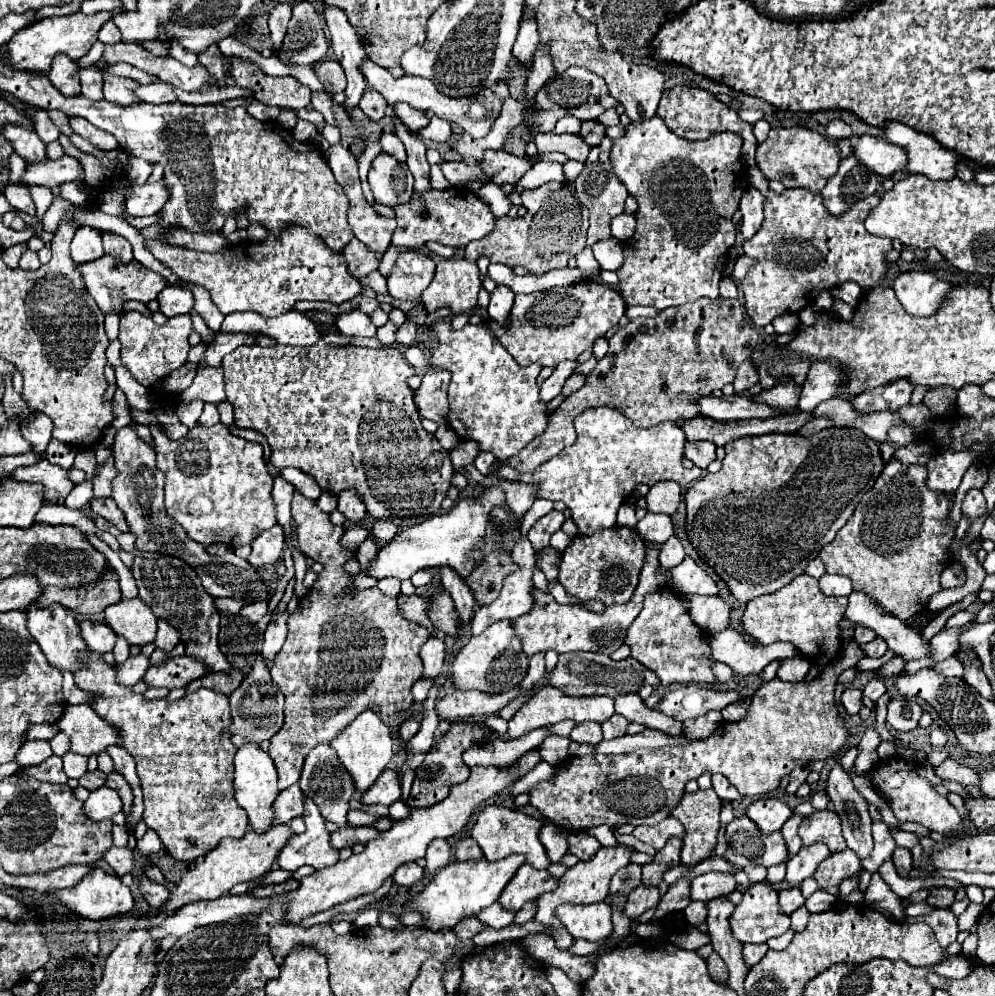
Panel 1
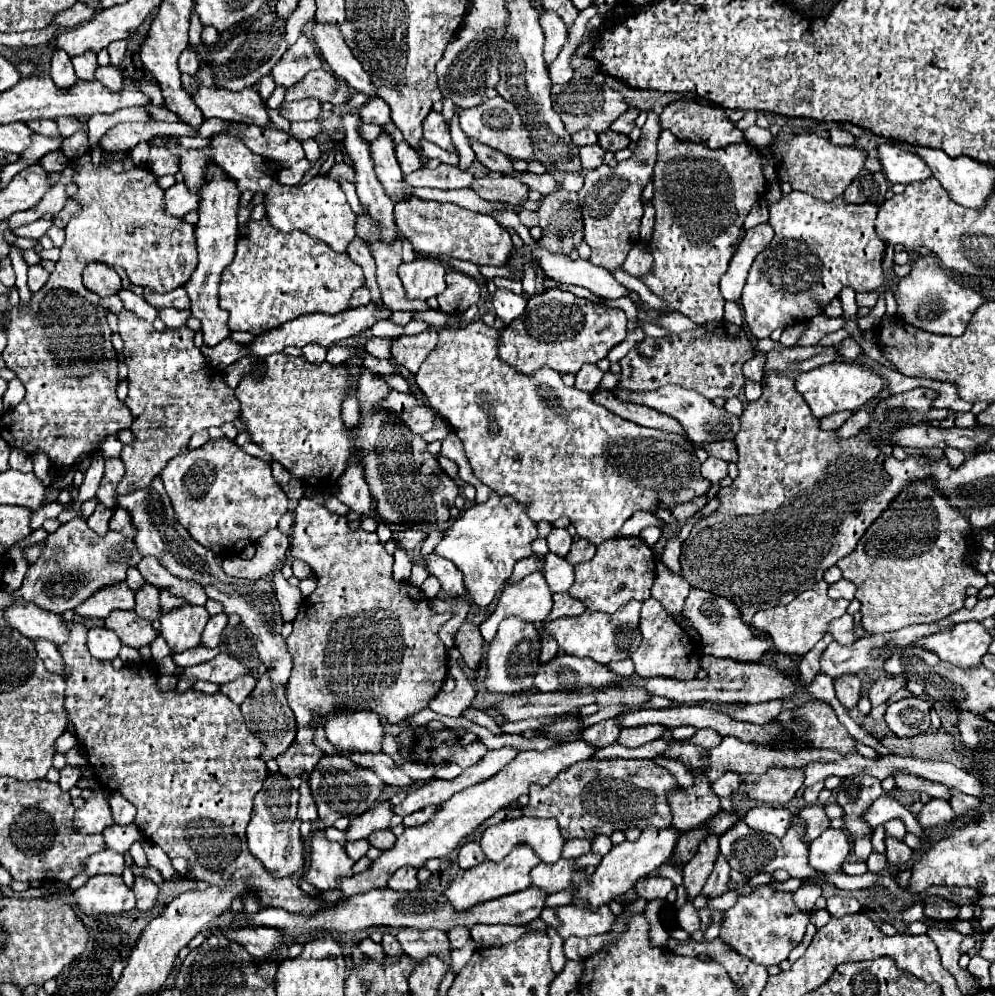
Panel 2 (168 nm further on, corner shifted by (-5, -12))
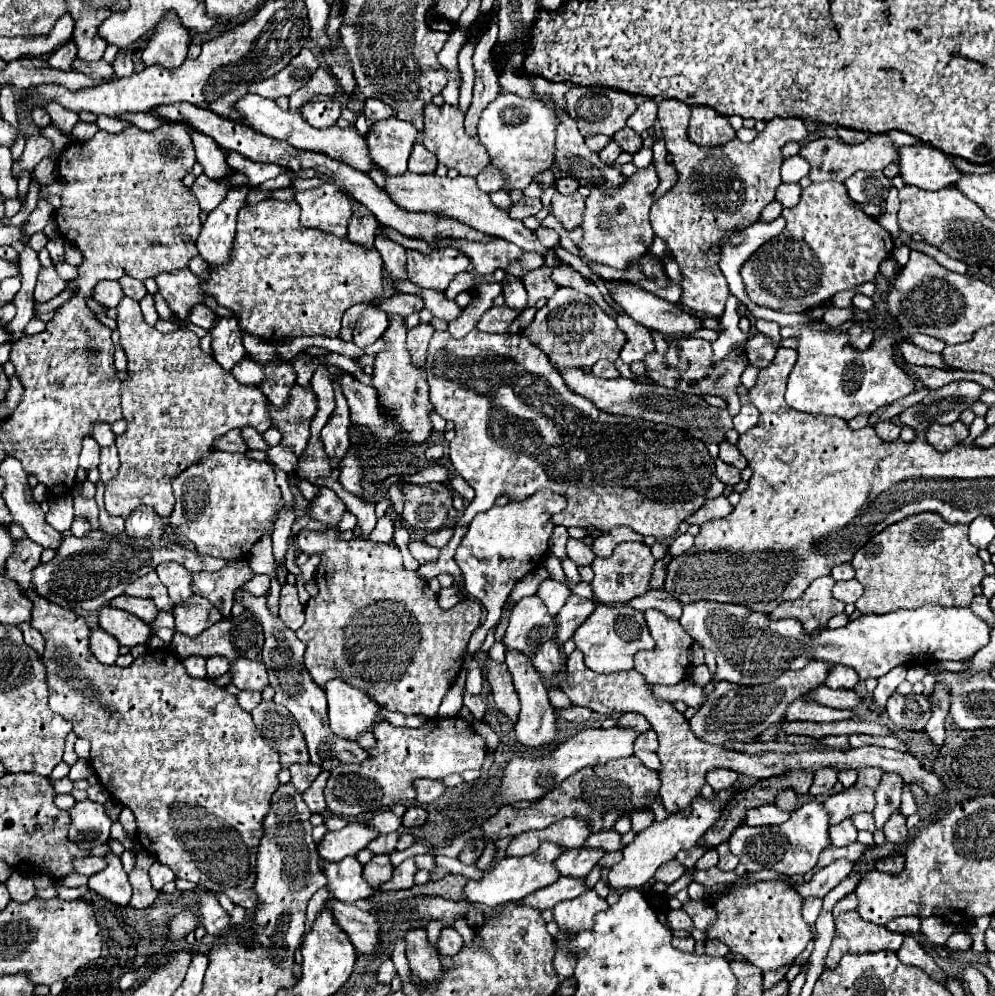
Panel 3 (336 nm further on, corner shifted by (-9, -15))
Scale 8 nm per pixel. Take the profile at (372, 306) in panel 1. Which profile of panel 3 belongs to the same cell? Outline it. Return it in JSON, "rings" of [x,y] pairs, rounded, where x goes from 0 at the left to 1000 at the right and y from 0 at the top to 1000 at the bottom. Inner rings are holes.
{"rings":[[[359,207],[355,215],[355,225],[351,225],[351,235],[349,239],[361,247],[373,247],[377,241],[377,231],[379,231],[379,219],[373,217],[373,213],[367,207]]]}

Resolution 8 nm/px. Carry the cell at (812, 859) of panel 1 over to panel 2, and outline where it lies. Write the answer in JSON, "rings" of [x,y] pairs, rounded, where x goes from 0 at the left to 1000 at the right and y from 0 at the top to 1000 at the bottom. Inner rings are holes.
{"rings":[[[847,832],[827,834],[813,850],[813,868],[827,877],[843,877],[845,866],[853,858],[853,842]]]}

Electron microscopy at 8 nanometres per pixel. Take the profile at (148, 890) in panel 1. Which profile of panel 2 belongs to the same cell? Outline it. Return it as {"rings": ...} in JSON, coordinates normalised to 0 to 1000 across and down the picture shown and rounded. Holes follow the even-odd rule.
{"rings":[[[136,881],[136,887],[134,887],[134,897],[138,901],[138,913],[140,915],[148,915],[156,909],[158,905],[158,895],[160,891],[148,883],[148,881]]]}

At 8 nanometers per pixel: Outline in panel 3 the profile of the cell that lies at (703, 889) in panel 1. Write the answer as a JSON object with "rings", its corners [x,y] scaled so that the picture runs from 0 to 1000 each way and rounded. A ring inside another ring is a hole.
{"rings":[[[731,845],[723,847],[723,849],[721,849],[721,855],[723,855],[723,867],[721,867],[721,871],[723,871],[725,876],[737,876],[739,869],[743,867],[743,863],[733,855],[733,847],[731,847]]]}

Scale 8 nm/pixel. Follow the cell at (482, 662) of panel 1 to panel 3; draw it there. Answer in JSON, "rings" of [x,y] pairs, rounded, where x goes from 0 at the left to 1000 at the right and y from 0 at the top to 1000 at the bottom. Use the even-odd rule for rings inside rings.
{"rings":[[[540,598],[526,600],[514,614],[512,629],[506,639],[510,653],[520,653],[536,663],[540,651],[556,641],[556,618],[548,614],[548,606]]]}

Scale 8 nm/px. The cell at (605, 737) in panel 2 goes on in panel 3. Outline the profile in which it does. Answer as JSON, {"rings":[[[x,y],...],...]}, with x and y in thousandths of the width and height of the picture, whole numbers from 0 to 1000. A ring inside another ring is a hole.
{"rings":[[[628,715],[622,719],[622,731],[636,731],[638,735],[648,735],[654,731],[654,727],[648,723],[648,719],[640,717],[640,715]]]}

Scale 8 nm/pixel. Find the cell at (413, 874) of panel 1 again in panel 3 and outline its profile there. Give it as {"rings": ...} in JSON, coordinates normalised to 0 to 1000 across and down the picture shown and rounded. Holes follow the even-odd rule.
{"rings":[[[409,861],[405,863],[397,876],[395,876],[395,882],[387,888],[383,888],[383,894],[409,894],[409,892],[415,892],[417,890],[417,876],[419,876],[419,869],[417,869],[417,863],[415,861]]]}

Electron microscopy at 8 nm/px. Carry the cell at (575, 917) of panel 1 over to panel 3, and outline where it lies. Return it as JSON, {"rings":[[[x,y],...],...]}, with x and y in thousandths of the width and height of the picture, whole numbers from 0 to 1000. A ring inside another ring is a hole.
{"rings":[[[596,894],[586,896],[580,902],[568,904],[556,912],[556,922],[562,932],[566,932],[572,938],[582,938],[588,932],[596,932],[596,922],[600,916],[606,916],[612,912],[610,904],[602,902]]]}

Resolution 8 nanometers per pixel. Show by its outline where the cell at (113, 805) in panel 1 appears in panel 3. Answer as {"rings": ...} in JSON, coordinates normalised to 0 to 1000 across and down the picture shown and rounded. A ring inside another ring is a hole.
{"rings":[[[83,803],[77,805],[71,813],[71,829],[69,829],[69,843],[75,845],[79,851],[95,851],[110,841],[112,821],[106,815],[104,807]]]}

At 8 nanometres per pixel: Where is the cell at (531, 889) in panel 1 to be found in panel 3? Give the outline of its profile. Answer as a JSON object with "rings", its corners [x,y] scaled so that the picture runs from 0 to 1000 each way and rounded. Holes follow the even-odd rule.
{"rings":[[[580,851],[576,855],[566,855],[558,865],[558,873],[564,880],[574,880],[574,882],[588,882],[600,867],[600,863],[608,855],[604,853],[592,853],[592,851]]]}

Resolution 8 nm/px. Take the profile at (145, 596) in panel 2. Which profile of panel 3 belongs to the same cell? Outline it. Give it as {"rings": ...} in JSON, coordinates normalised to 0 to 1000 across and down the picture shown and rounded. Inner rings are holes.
{"rings":[[[160,612],[158,614],[158,618],[156,618],[156,622],[150,627],[152,629],[152,633],[156,635],[156,633],[160,633],[160,631],[174,631],[174,616],[170,616],[170,614],[166,614],[166,612]]]}

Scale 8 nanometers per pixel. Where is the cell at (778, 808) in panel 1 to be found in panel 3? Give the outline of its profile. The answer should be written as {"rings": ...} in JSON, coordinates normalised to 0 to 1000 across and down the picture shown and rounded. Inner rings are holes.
{"rings":[[[779,807],[773,809],[763,809],[751,815],[751,823],[749,827],[753,829],[779,829],[779,827],[787,827],[793,823],[793,815],[783,813]]]}

